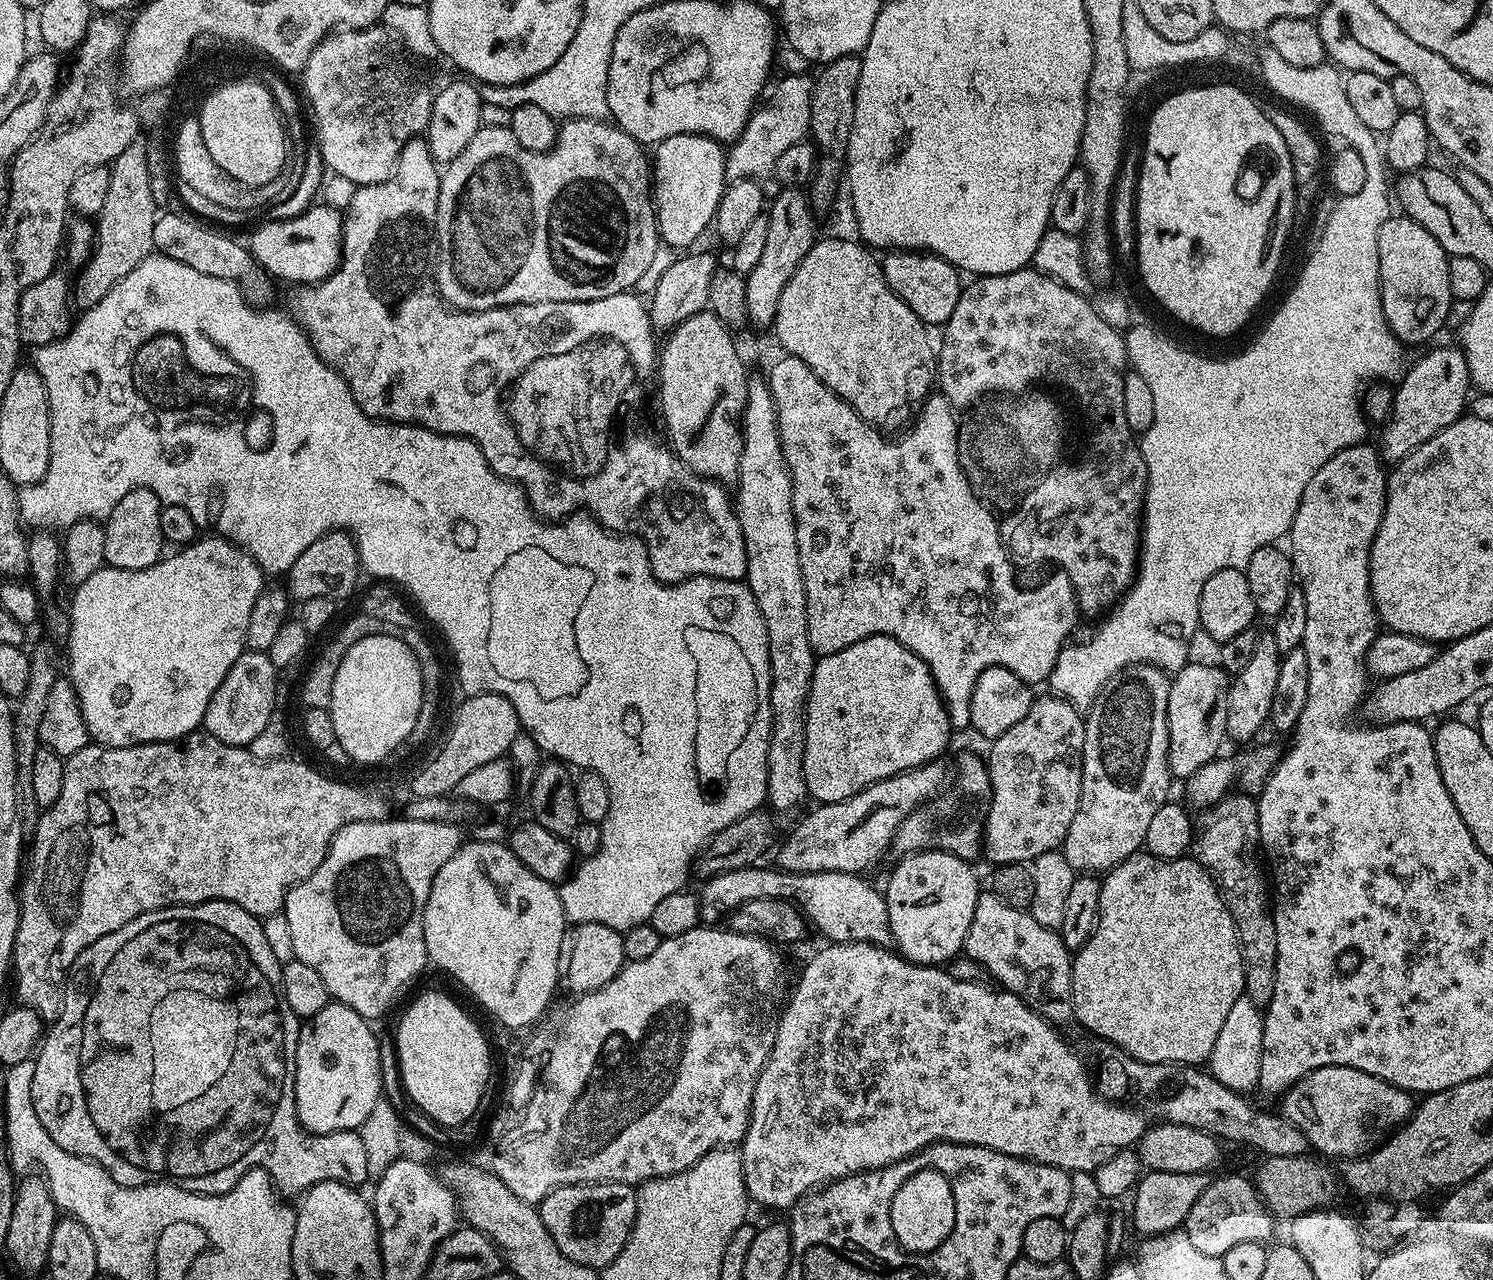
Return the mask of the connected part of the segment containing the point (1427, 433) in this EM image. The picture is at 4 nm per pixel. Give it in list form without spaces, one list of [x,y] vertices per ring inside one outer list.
[[[1459,347],[1436,348],[1428,352],[1408,373],[1396,388],[1392,398],[1392,409],[1382,424],[1384,433],[1379,447],[1385,461],[1398,462],[1409,456],[1422,442],[1434,438],[1446,426],[1465,415],[1470,400],[1470,377],[1468,363]]]

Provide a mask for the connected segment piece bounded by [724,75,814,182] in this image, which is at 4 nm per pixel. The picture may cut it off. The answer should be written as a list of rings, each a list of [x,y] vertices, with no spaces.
[[[785,75],[782,79],[782,91],[750,115],[747,126],[729,147],[724,162],[727,181],[762,178],[766,173],[769,175],[775,169],[782,152],[807,137],[811,129],[809,118],[813,79],[809,75]]]

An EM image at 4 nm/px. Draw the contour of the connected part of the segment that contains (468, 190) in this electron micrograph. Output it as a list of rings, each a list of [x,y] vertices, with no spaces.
[[[568,118],[559,125],[556,133],[556,144],[547,152],[535,152],[534,150],[526,150],[522,146],[518,146],[518,138],[514,138],[514,134],[509,132],[504,126],[484,126],[479,132],[474,134],[474,138],[466,146],[466,150],[462,150],[462,154],[458,154],[458,158],[454,158],[443,169],[440,177],[440,193],[438,194],[438,206],[436,207],[436,215],[434,217],[434,232],[440,236],[440,260],[444,263],[444,269],[435,273],[436,282],[440,289],[440,298],[445,304],[453,309],[462,312],[484,312],[487,308],[506,308],[514,304],[537,304],[538,302],[546,302],[553,300],[554,302],[574,302],[575,300],[601,300],[610,294],[618,294],[635,289],[636,283],[642,277],[642,272],[646,270],[650,262],[653,261],[654,254],[661,247],[660,229],[654,219],[654,200],[650,195],[650,160],[644,157],[645,149],[640,141],[633,138],[630,134],[626,134],[621,128],[616,127],[612,122],[601,122],[599,120],[581,120],[579,118]]]

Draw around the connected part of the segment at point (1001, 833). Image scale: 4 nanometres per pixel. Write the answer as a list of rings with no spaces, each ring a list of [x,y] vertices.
[[[1055,694],[1047,695],[1037,695],[1033,699],[1026,718],[1022,718],[1022,722],[1014,722],[1014,726],[1010,726],[1010,730],[1006,730],[1000,736],[995,737],[991,741],[992,749],[989,750],[988,756],[986,755],[992,790],[990,799],[986,804],[986,807],[988,807],[988,817],[983,817],[982,820],[982,852],[985,857],[988,855],[993,860],[992,864],[996,866],[1003,864],[1027,865],[1029,862],[1037,860],[1042,854],[1057,851],[1063,845],[1066,834],[1070,830],[1070,822],[1074,822],[1074,814],[1078,810],[1080,791],[1082,790],[1082,766],[1084,765],[1085,717],[1082,715],[1081,709],[1077,708],[1075,704],[1071,704],[1069,700],[1065,700],[1064,697]]]

